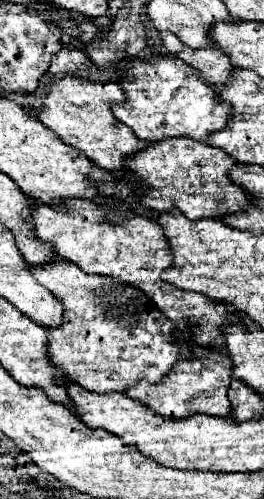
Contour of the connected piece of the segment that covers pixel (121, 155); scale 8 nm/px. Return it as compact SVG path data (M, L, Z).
M66 76L50 86L44 104L36 108L36 118L44 122L62 142L84 152L96 166L120 174L124 170L124 160L136 156L152 144L136 138L126 124L114 118L112 108L124 102L126 96L116 82L90 82L84 78Z

